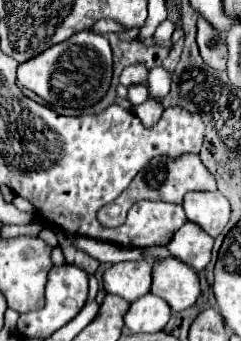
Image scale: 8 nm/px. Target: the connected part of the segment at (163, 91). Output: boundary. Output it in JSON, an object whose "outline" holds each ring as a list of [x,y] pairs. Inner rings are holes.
{"outline":[[[154,67],[150,69],[148,77],[148,93],[150,99],[164,99],[170,91],[170,75],[164,67]]]}

